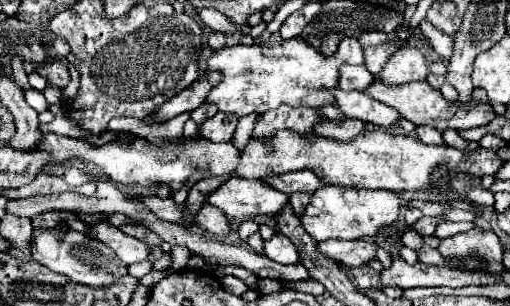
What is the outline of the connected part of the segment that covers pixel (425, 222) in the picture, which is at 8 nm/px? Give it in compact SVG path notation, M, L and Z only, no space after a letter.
M422 216L422 218L420 218L414 226L410 226L410 228L414 228L420 236L434 236L434 230L436 230L436 226L438 226L440 222L444 222L442 216Z

